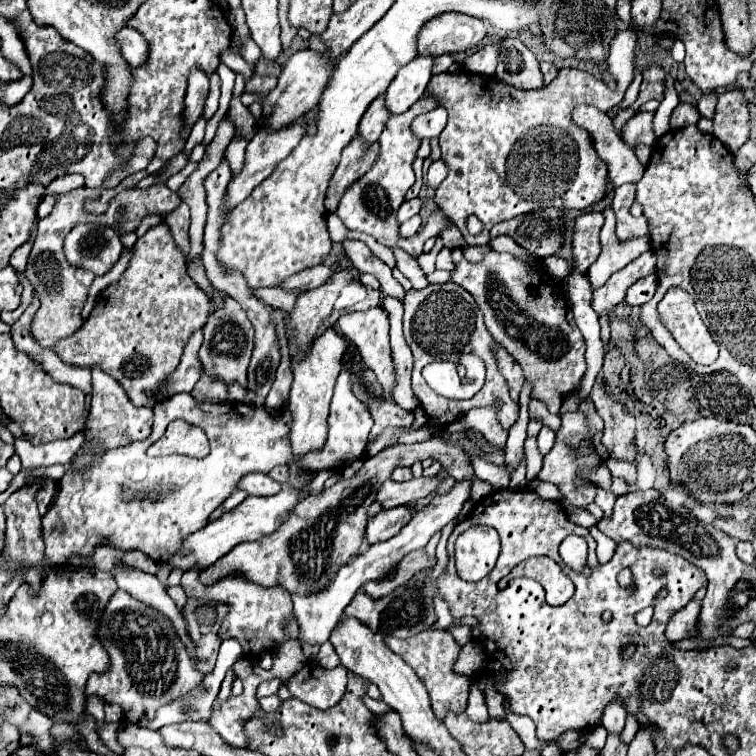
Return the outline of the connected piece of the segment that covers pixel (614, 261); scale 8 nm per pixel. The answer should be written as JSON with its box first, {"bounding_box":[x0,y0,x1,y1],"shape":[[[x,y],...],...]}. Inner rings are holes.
{"bounding_box":[588,206,650,288],"shape":[[[606,206],[602,210],[604,214],[604,226],[600,232],[600,244],[602,244],[602,254],[598,256],[596,264],[590,266],[588,270],[588,280],[592,288],[600,288],[612,274],[614,270],[620,270],[634,258],[638,258],[642,252],[650,248],[648,238],[632,238],[626,242],[618,242],[614,228],[616,228],[616,214],[612,206]]]}

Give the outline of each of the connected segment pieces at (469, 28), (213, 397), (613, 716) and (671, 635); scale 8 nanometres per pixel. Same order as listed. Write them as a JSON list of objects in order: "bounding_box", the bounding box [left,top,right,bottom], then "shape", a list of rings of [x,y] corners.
[{"bounding_box":[418,14,486,54],"shape":[[[442,14],[426,22],[418,34],[418,54],[456,54],[474,48],[486,36],[486,22],[466,14]]]},{"bounding_box":[192,374,228,402],"shape":[[[202,374],[202,380],[192,390],[192,396],[200,402],[224,402],[228,400],[228,390],[224,384],[214,384],[208,374]]]},{"bounding_box":[602,698,626,734],"shape":[[[614,698],[614,700],[606,706],[606,710],[604,710],[602,726],[604,726],[610,734],[618,734],[618,732],[622,732],[624,722],[626,722],[626,708],[622,706],[622,702],[618,702],[618,698]]]},{"bounding_box":[666,600,700,642],"shape":[[[692,600],[688,606],[684,606],[682,610],[678,610],[670,622],[666,624],[666,638],[672,642],[689,639],[694,636],[694,626],[698,620],[698,612],[700,612],[700,602]]]}]

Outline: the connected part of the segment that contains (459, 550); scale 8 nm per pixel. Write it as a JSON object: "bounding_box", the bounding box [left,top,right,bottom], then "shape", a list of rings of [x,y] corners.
{"bounding_box":[456,526,500,582],"shape":[[[472,526],[456,540],[456,570],[460,578],[478,582],[490,574],[500,554],[498,532],[490,526]]]}

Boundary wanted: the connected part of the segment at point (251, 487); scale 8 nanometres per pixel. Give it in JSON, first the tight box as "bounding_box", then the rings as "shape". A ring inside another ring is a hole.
{"bounding_box":[240,472,282,496],"shape":[[[252,472],[240,480],[240,488],[250,496],[272,496],[272,494],[278,494],[278,490],[282,490],[282,484],[270,478],[268,474]]]}

